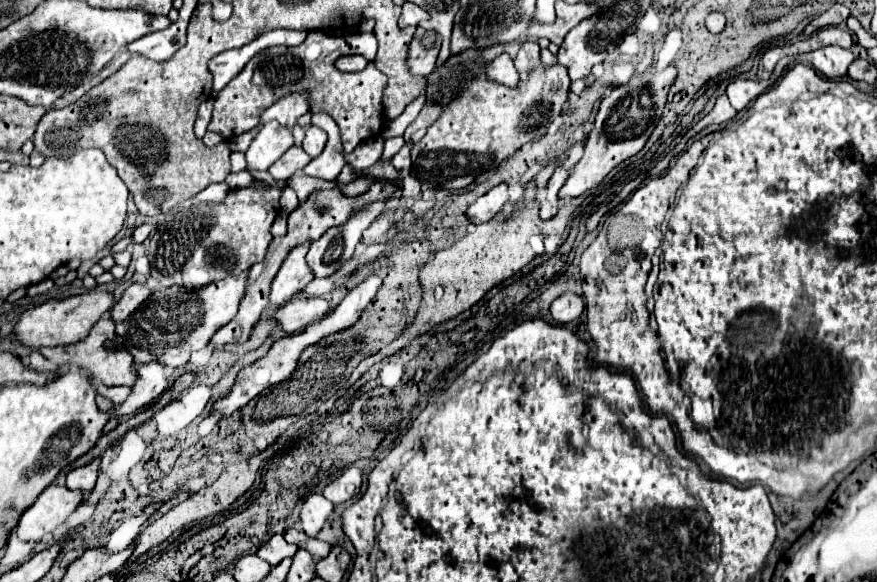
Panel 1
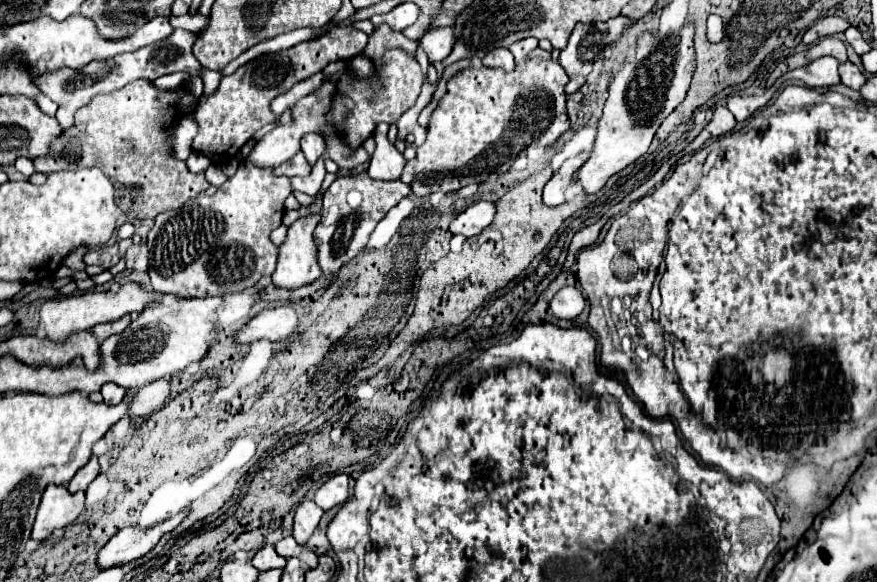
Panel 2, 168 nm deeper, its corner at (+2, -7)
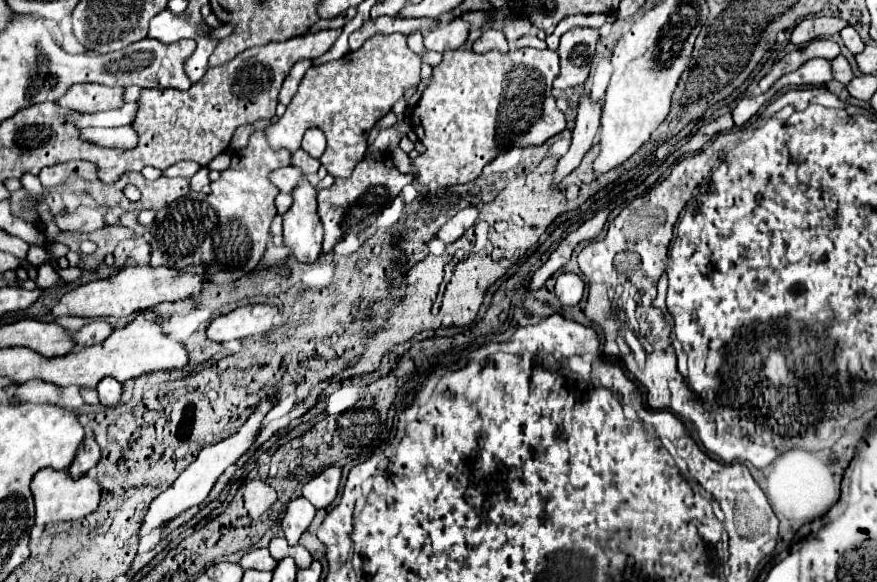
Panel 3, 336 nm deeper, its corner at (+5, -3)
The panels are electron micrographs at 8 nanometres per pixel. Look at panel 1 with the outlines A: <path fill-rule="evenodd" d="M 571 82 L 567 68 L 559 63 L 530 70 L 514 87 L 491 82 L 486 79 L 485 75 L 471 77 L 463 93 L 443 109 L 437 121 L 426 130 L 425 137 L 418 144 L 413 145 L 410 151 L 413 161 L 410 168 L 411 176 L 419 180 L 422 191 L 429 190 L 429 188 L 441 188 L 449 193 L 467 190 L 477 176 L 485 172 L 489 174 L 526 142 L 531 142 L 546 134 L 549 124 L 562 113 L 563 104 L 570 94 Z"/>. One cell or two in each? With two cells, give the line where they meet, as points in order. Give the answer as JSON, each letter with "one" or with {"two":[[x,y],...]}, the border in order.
{"A":"one"}

